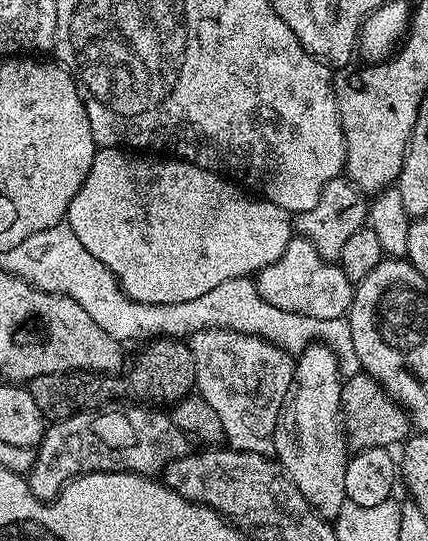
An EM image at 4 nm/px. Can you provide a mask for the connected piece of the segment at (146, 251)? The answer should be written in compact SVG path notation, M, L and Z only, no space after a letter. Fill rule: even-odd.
M103 147L98 150L87 173L87 181L83 181L79 193L75 193L75 201L71 201L67 225L75 233L75 237L79 237L80 243L87 248L87 253L91 253L91 257L99 257L99 261L103 261L103 265L111 269L125 295L140 303L195 301L195 297L203 297L203 293L215 289L215 285L220 285L222 281L231 281L235 277L256 276L258 271L262 271L264 267L283 257L287 245L295 237L295 223L290 212L284 211L270 199L258 197L242 189L226 176L217 175L213 171L198 167L196 163L186 163L185 160L176 157L146 157L144 154L119 147Z

